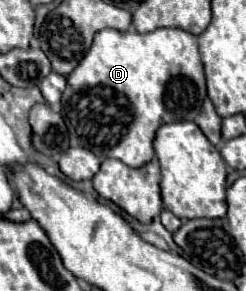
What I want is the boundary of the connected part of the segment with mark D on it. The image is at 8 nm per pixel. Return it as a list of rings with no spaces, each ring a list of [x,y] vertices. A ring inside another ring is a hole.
[[[104,28],[94,36],[90,52],[86,52],[86,56],[68,76],[62,98],[62,118],[68,126],[68,136],[74,146],[88,148],[100,160],[116,158],[132,168],[140,168],[154,158],[152,140],[156,130],[168,122],[194,120],[202,110],[204,98],[204,68],[198,52],[198,38],[194,34],[180,28],[158,28],[150,34]]]

